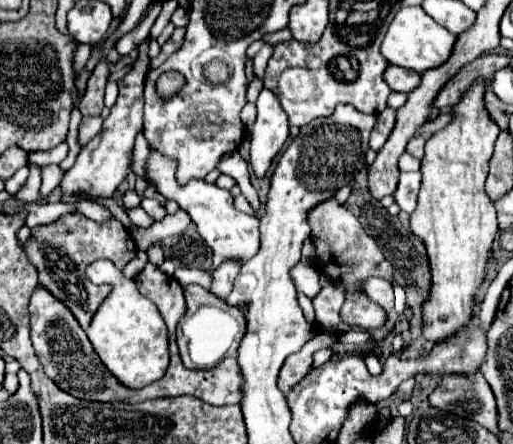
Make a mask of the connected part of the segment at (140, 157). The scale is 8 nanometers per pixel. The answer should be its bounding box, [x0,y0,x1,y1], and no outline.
[131,133,149,178]

